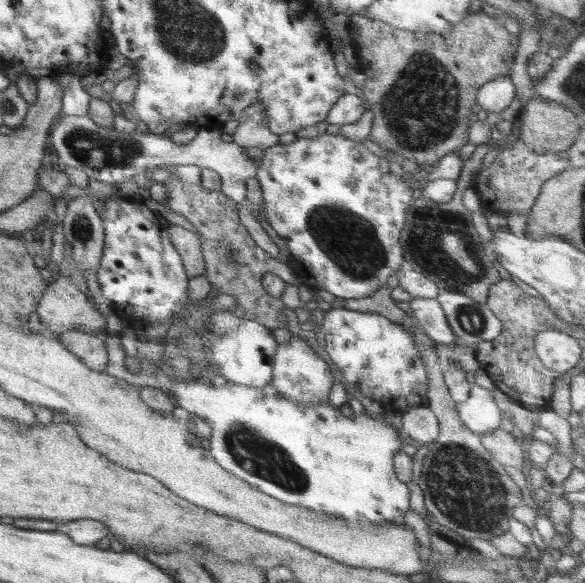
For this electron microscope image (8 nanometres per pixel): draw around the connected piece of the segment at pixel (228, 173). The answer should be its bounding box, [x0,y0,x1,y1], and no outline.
[48,117,258,202]

